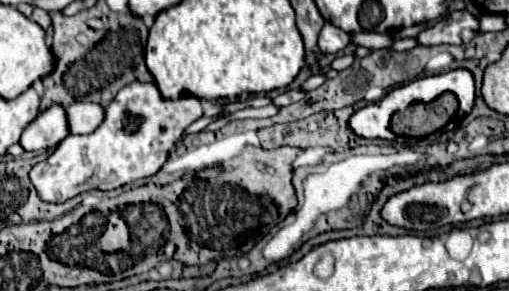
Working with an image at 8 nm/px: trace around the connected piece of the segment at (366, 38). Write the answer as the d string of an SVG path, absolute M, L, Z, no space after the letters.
M363 32L363 34L351 34L353 44L357 46L365 46L371 50L381 50L381 48L389 48L389 44L393 42L393 38L389 34L373 34L373 32Z

